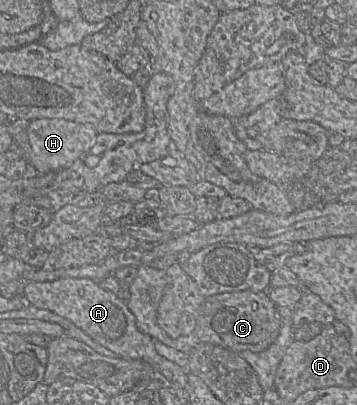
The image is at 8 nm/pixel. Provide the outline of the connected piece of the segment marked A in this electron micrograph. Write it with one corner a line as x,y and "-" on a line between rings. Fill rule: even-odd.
63,278
49,282
25,282
24,294
26,303
39,309
49,310
71,321
94,341
112,351
118,357
140,359
150,364
155,370
155,378
163,383
163,387
164,385
171,385
172,387
186,388
187,370
159,355
154,348
153,338
138,330
135,316
127,307
126,302
112,292
103,289
99,283
88,278

